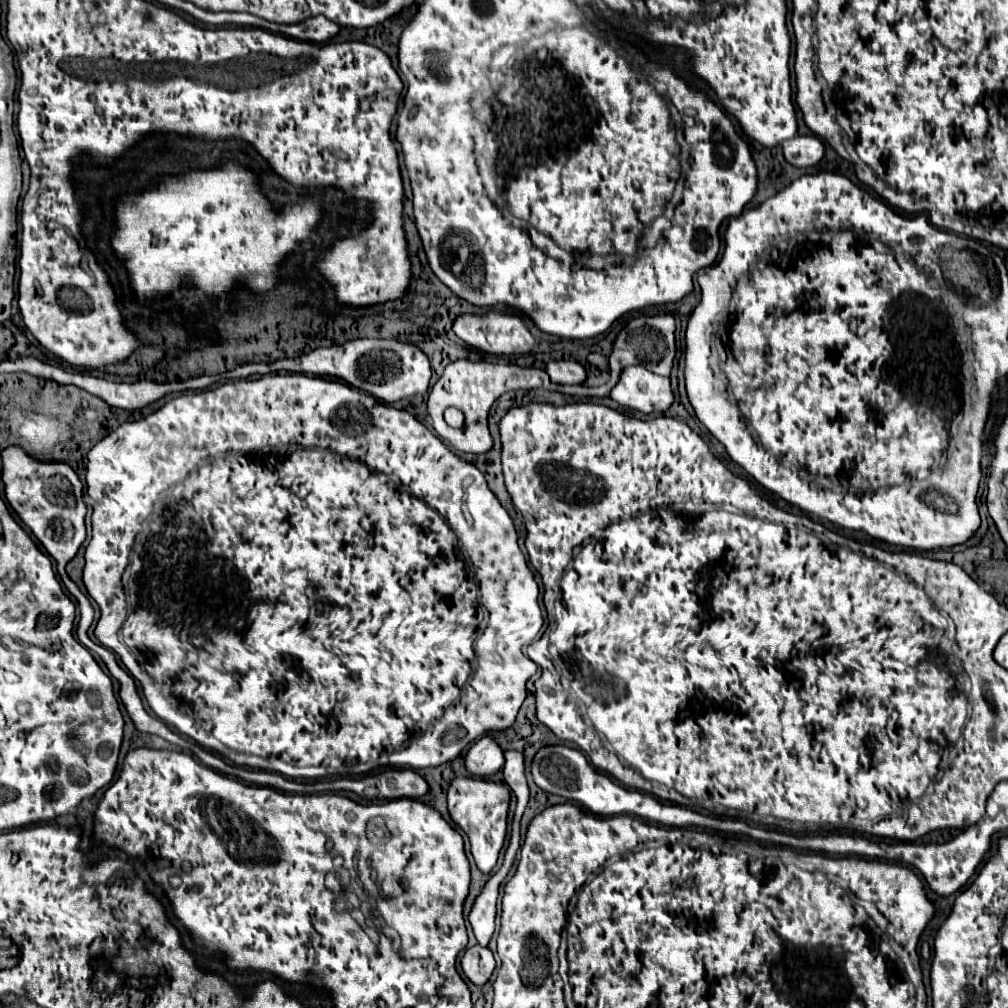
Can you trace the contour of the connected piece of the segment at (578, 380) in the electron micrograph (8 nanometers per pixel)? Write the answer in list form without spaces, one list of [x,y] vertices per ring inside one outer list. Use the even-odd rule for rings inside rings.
[[[551,361],[547,373],[551,381],[559,385],[583,385],[587,379],[585,367],[577,361]]]

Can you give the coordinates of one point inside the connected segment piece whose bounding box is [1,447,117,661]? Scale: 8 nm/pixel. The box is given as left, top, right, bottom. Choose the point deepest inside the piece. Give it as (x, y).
(47, 497)

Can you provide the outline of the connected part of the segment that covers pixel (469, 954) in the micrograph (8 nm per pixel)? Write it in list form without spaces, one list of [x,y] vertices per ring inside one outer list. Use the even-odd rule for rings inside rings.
[[[469,947],[461,957],[461,969],[471,983],[485,985],[495,969],[495,957],[489,947]]]

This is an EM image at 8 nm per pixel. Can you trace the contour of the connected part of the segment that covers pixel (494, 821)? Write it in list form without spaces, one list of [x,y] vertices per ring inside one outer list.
[[[455,777],[449,785],[447,791],[449,815],[467,833],[473,859],[483,873],[493,871],[499,859],[499,851],[505,843],[509,797],[511,797],[509,789],[503,783],[495,783],[483,777]]]

